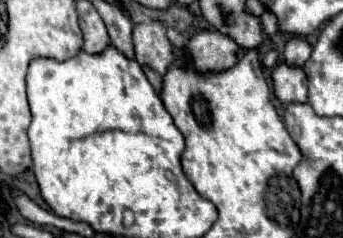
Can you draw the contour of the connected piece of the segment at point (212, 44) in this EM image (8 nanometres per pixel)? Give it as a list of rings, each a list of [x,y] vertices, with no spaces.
[[[202,30],[194,34],[186,46],[192,66],[200,72],[232,68],[238,62],[236,50],[238,44],[230,36],[216,30]]]

